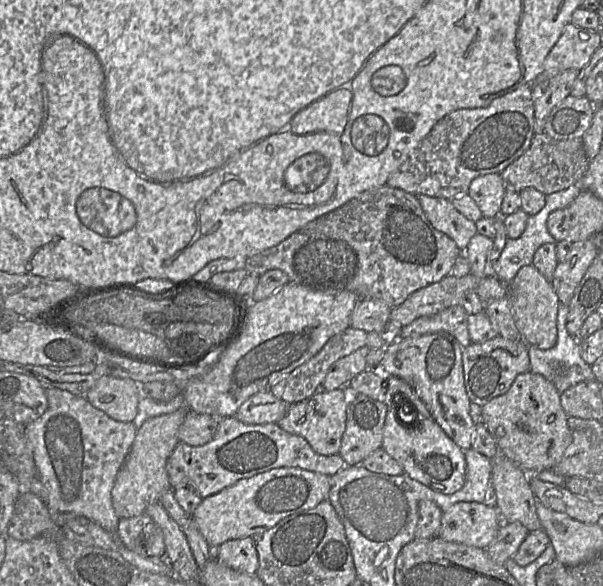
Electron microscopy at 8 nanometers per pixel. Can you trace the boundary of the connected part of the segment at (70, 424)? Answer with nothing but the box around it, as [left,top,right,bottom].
[25,388,137,534]

